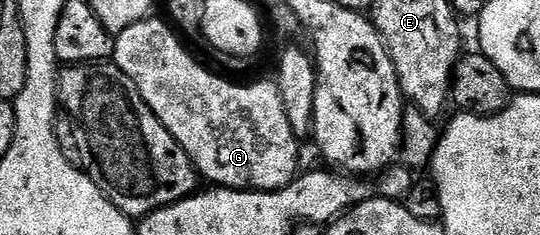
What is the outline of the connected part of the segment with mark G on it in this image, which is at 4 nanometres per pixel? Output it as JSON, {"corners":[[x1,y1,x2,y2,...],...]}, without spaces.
{"corners":[[154,19,136,22,115,35,113,63,136,82,152,114,176,138,199,173,219,188,252,192,277,192,291,184,300,172,300,140,284,114,277,83,233,84,209,72,190,57,179,33,165,19]]}

